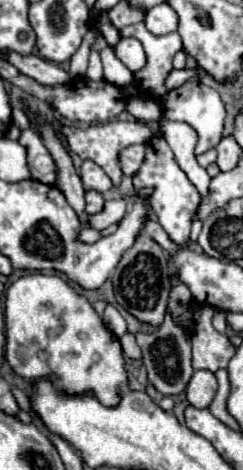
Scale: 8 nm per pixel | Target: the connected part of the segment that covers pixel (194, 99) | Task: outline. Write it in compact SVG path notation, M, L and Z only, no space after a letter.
M188 80L186 84L182 84L180 88L174 88L170 92L170 96L166 100L166 106L164 106L164 116L170 118L170 120L180 120L180 122L190 124L198 132L196 154L204 154L206 150L214 148L220 142L226 110L224 110L224 104L220 100L220 94L214 88L210 88L210 86L202 84L202 82Z

